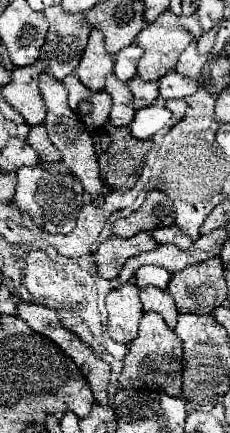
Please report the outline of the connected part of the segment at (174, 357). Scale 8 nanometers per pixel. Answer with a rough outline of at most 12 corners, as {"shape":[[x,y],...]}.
{"shape":[[145,312],[119,374],[121,388],[181,396],[183,348]]}

